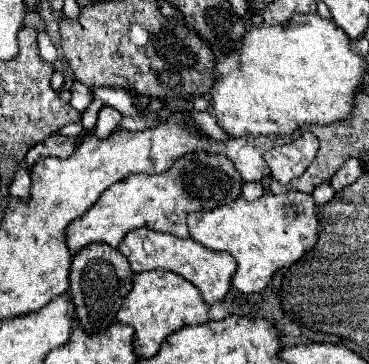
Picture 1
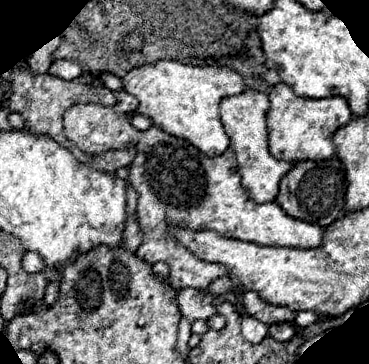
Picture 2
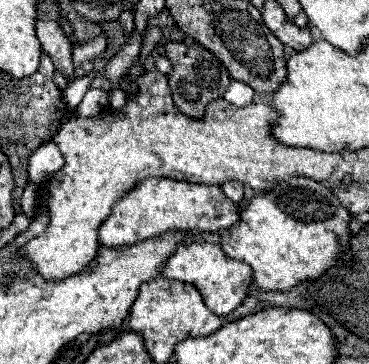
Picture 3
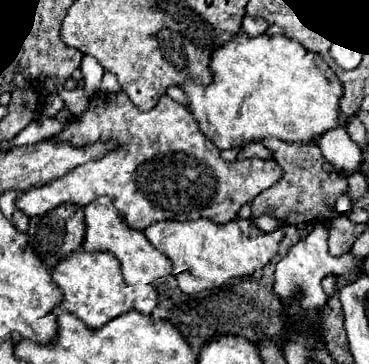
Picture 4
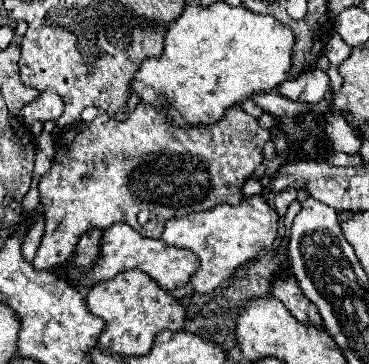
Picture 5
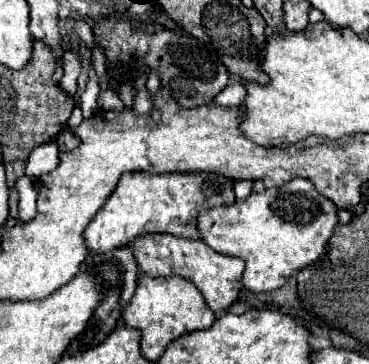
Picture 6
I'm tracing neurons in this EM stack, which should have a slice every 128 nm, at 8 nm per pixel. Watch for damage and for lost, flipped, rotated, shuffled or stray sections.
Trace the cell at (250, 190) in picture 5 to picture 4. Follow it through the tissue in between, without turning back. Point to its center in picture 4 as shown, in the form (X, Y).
(266, 225)

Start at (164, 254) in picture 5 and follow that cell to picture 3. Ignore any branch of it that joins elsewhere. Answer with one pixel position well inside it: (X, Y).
(223, 281)

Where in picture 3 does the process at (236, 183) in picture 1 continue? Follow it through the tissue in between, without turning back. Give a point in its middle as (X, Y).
(160, 205)

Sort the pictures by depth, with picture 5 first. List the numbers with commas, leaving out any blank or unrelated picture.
5, 4, 2, 1, 6, 3

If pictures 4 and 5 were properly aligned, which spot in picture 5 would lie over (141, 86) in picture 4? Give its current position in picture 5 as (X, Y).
(117, 101)

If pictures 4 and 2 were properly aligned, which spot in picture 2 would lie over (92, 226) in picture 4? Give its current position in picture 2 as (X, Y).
(277, 188)

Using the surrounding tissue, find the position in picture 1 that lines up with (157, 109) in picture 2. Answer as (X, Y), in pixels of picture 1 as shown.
(258, 208)

